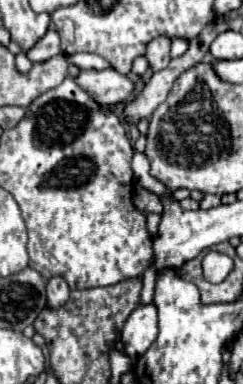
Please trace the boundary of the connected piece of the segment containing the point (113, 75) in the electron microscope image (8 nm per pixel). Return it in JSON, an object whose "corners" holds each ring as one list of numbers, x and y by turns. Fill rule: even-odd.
{"corners":[[82,70,78,84,104,106,120,104,138,92,134,80,116,70]]}

